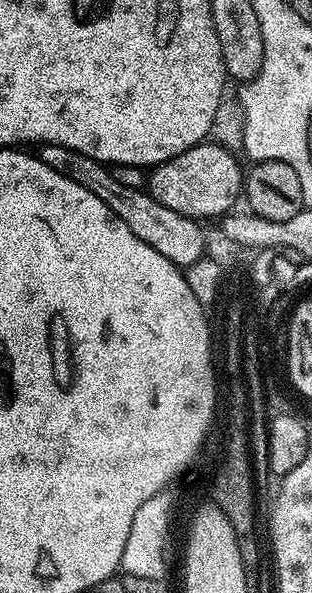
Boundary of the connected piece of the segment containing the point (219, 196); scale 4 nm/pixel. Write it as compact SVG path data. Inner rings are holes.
M203 142L194 148L176 154L176 158L155 164L148 172L148 191L160 206L176 210L195 218L215 216L221 218L229 213L239 193L244 188L244 170L238 166L235 153L219 144Z

